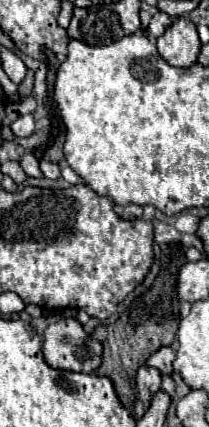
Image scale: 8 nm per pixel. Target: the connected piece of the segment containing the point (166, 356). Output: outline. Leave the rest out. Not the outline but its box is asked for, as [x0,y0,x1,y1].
[146,347,176,375]

